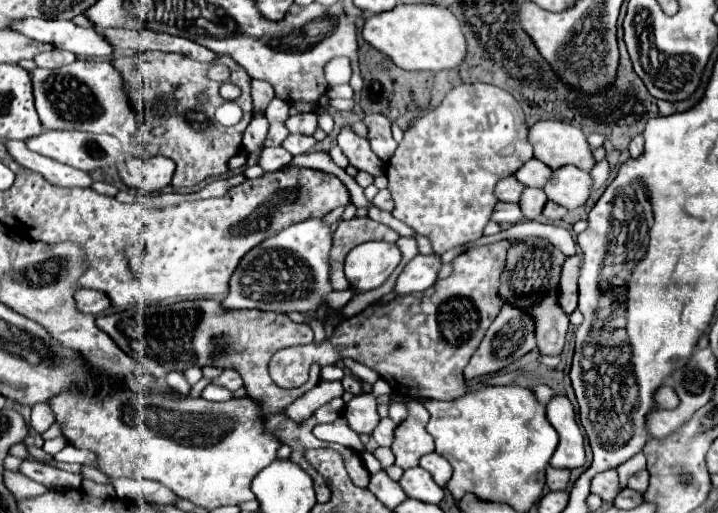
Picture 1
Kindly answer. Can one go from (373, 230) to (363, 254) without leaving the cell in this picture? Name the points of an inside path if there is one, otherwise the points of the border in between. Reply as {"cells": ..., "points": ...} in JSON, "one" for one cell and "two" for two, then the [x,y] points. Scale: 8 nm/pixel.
{"cells":"two","points":[[351,288],[344,271],[348,253],[354,247],[366,241],[384,240],[396,242]]}

